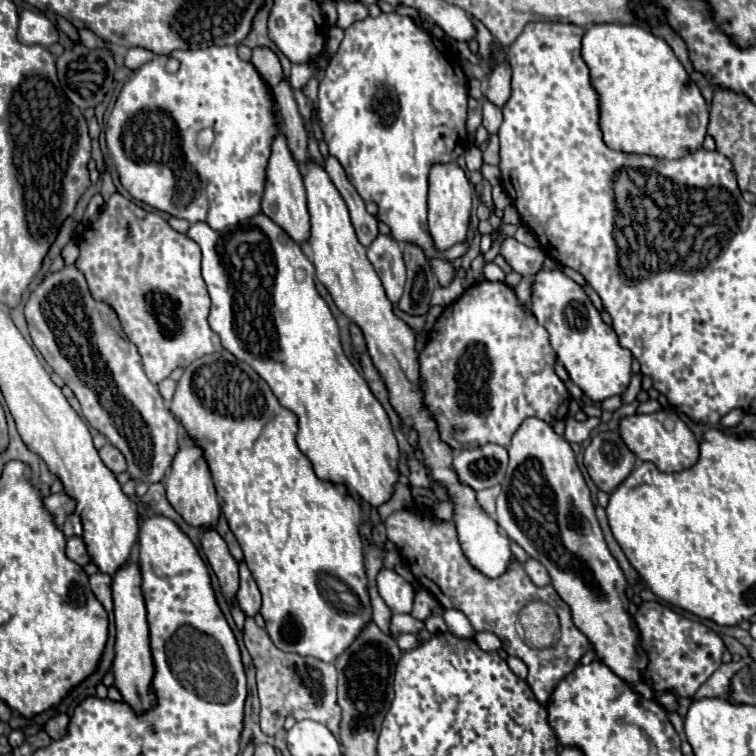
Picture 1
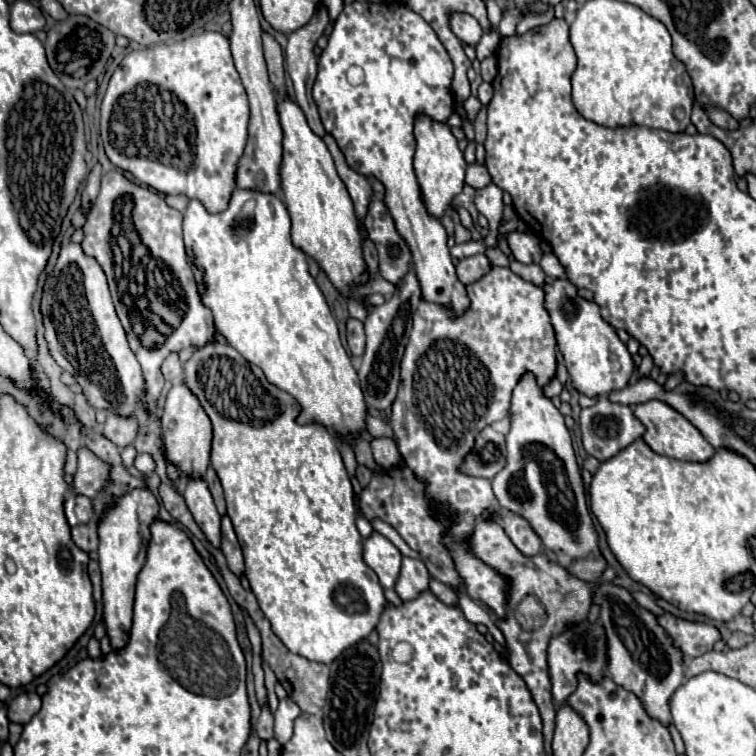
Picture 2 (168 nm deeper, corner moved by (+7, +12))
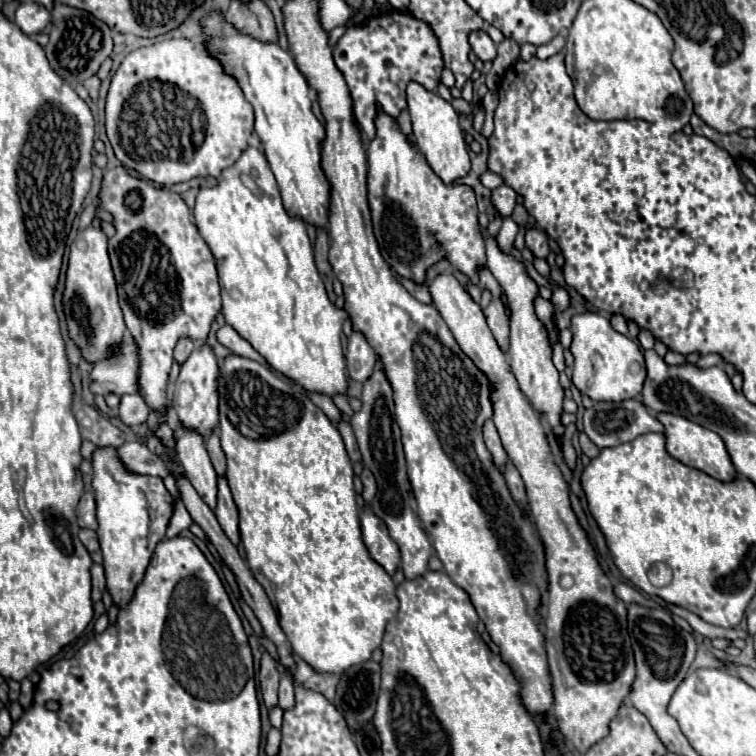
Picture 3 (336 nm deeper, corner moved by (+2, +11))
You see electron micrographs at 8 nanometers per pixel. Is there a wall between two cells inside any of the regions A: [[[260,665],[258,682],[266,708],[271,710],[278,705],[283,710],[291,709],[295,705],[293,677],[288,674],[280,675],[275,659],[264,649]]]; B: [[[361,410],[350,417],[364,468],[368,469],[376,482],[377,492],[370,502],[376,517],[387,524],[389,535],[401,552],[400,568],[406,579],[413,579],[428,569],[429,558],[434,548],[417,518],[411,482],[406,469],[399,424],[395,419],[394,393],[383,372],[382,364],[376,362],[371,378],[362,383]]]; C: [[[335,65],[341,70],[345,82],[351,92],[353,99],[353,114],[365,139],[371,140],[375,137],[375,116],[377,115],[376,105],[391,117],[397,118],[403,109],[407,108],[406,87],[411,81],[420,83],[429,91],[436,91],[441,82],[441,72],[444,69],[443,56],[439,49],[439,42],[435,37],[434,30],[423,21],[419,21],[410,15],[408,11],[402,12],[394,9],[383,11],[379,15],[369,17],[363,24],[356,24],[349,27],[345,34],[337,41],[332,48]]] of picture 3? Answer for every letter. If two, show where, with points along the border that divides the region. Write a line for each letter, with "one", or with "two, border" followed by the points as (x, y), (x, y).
A: two, border (280, 675), (277, 689), (278, 704)
B: one
C: one

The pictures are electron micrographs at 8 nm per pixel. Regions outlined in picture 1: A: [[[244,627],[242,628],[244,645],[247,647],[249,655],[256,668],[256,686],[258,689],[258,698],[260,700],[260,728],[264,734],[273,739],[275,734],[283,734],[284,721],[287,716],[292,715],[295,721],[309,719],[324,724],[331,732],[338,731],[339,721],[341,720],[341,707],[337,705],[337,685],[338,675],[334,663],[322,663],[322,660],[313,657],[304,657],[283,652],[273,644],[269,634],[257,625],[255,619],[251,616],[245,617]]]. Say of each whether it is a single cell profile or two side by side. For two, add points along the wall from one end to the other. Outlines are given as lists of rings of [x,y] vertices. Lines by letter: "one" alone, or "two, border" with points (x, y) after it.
A: one

